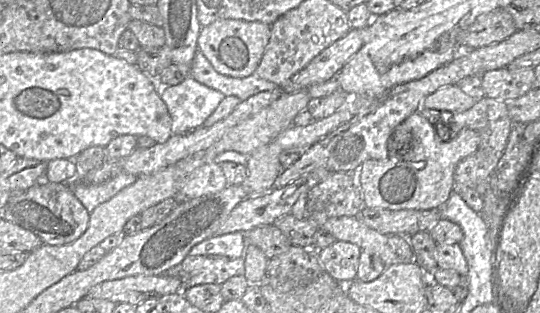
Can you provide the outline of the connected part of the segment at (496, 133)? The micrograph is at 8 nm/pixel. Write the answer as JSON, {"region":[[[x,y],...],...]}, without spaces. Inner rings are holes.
{"region":[[[484,96],[469,110],[451,113],[450,111],[425,108],[422,103],[423,99],[420,101],[416,111],[427,120],[429,120],[430,114],[440,116],[450,128],[450,138],[454,138],[463,128],[469,128],[479,133],[480,144],[477,150],[459,161],[454,170],[454,180],[456,184],[462,184],[476,189],[476,187],[485,181],[496,168],[506,147],[512,126],[512,121],[508,115],[508,104],[505,101]]]}

